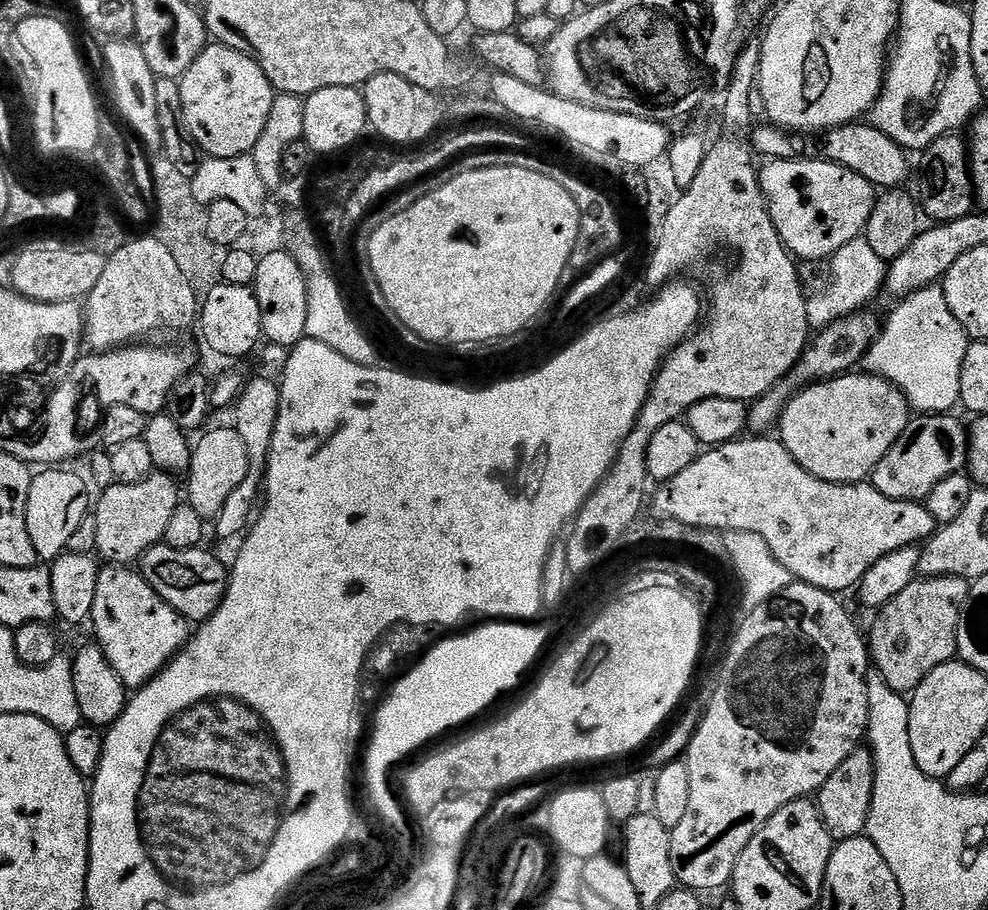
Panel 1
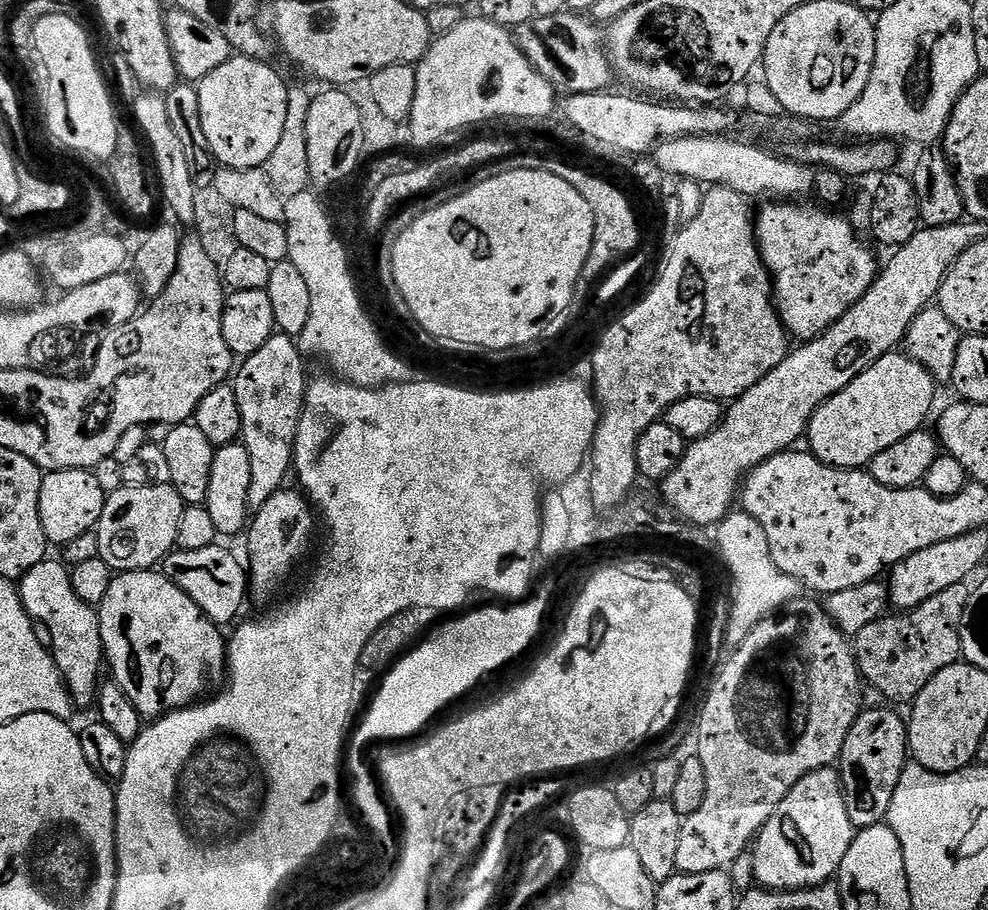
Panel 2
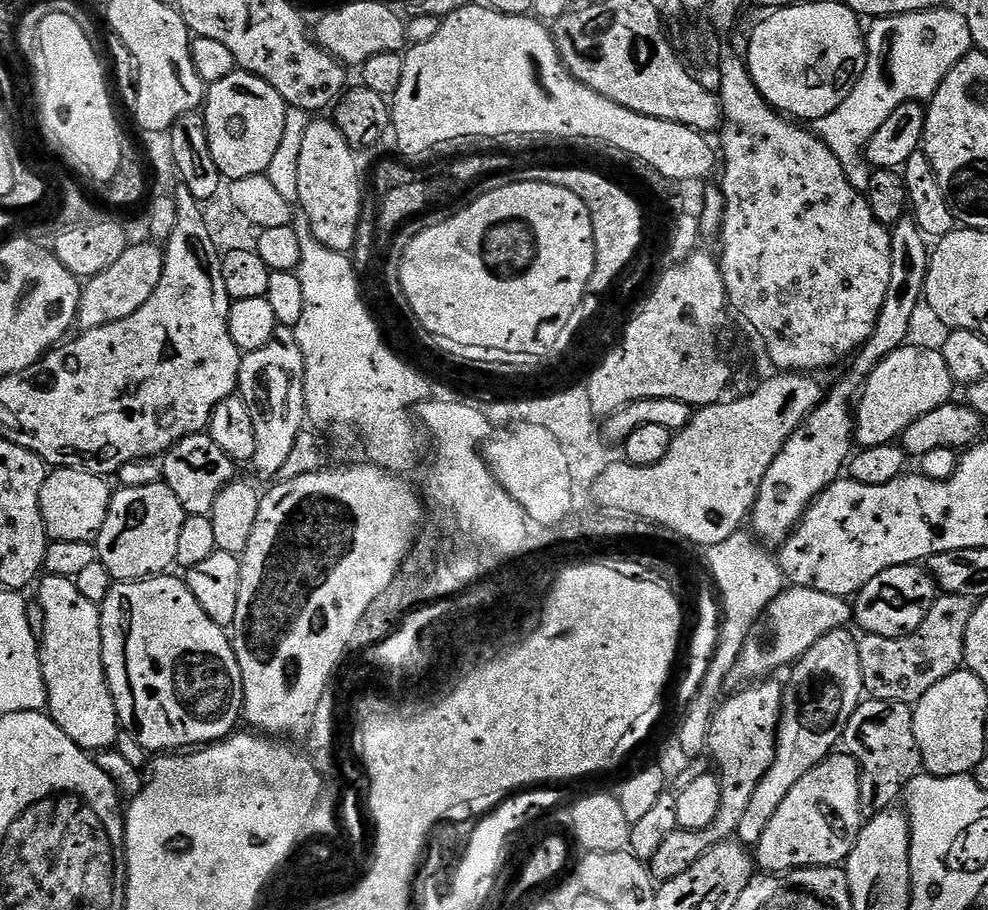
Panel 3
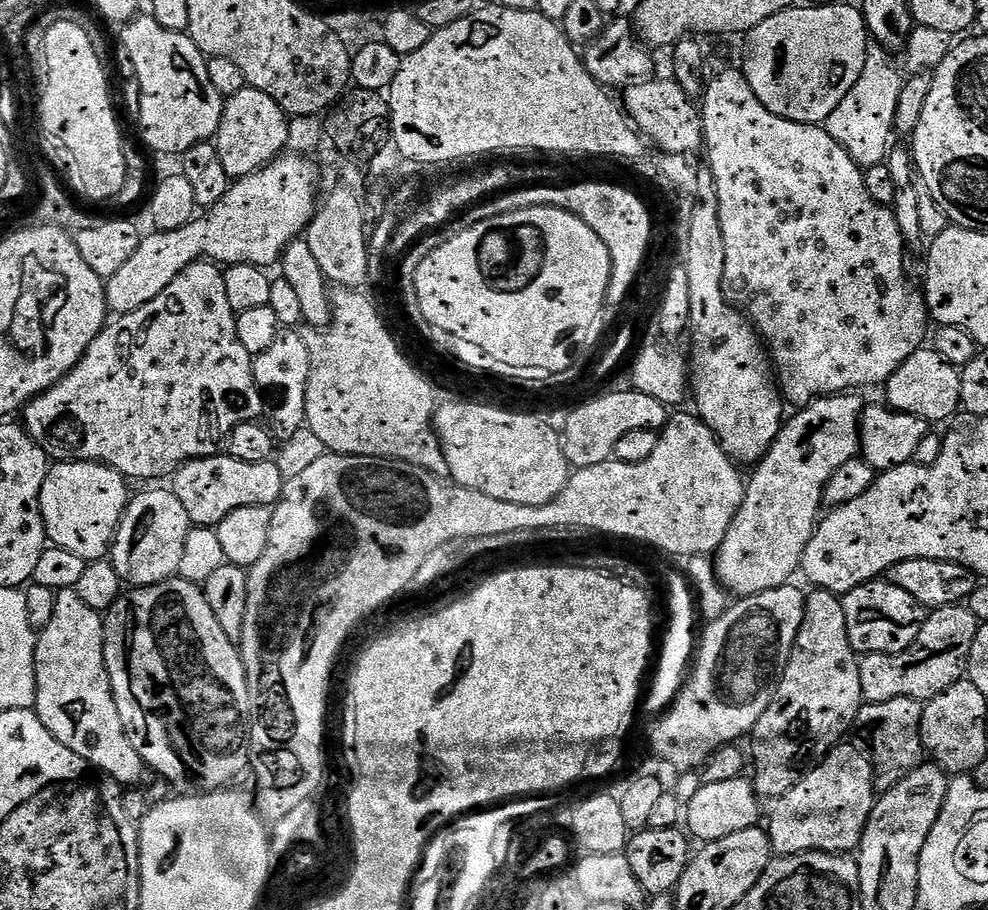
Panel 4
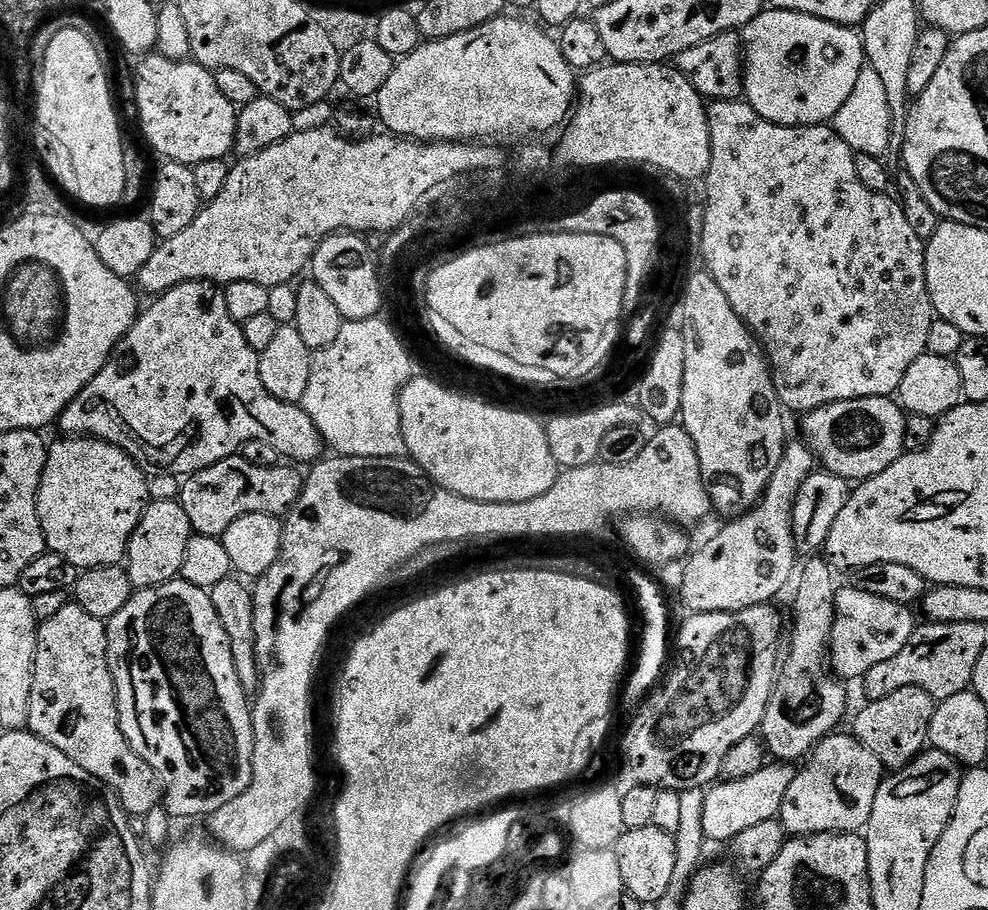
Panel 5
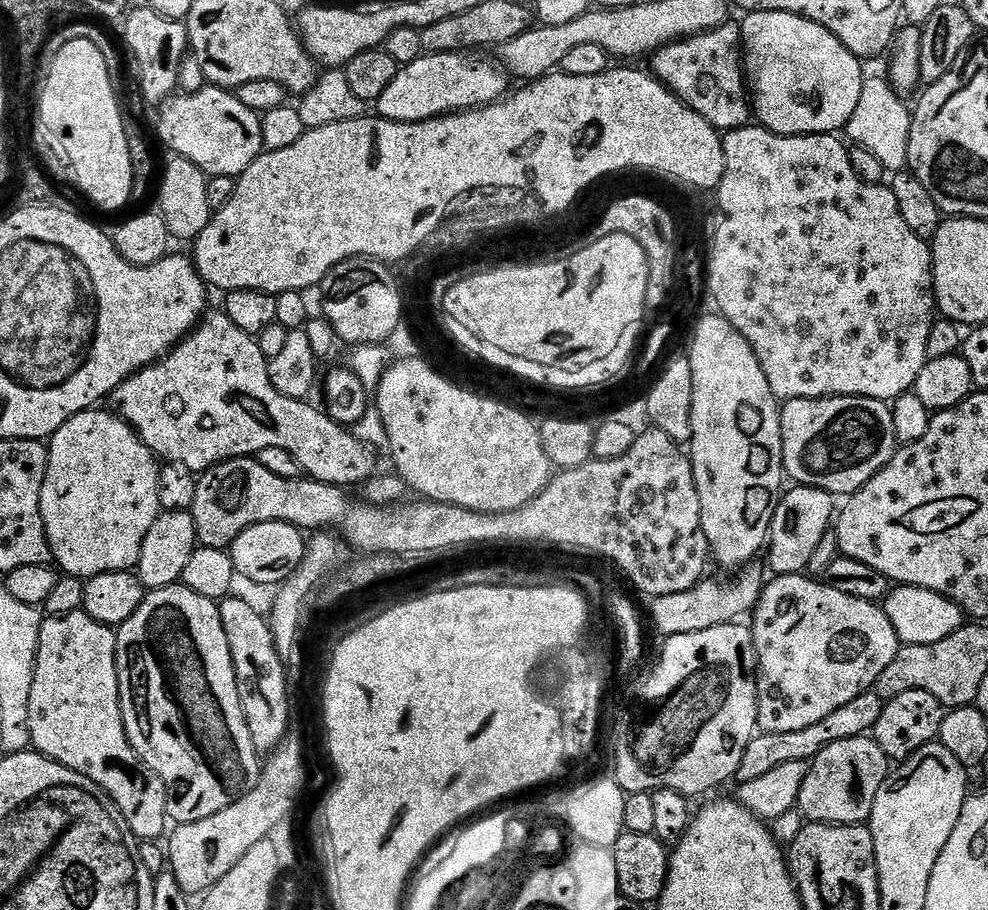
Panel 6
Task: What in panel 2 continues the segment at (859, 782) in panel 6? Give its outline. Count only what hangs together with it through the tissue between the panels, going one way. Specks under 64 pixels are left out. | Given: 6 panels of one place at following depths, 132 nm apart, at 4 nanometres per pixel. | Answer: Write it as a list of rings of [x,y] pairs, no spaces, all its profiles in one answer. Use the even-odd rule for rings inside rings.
[[[820,768],[802,778],[782,798],[766,823],[754,837],[750,848],[752,878],[761,889],[777,892],[803,892],[806,888],[818,888],[829,883],[837,875],[840,859],[844,857],[845,841],[840,841],[840,828],[836,825],[836,808],[832,799],[838,796],[838,776],[832,768]]]

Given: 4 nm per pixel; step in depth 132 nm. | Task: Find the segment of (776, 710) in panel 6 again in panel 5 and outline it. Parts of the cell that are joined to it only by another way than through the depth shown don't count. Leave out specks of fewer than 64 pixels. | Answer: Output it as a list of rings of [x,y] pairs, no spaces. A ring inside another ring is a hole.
[[[851,586],[841,587],[836,593],[836,621],[832,627],[832,642],[830,645],[830,663],[832,671],[837,677],[851,682],[855,678],[863,678],[867,672],[874,670],[874,666],[887,662],[910,642],[914,630],[918,627],[918,620],[912,617],[913,609],[906,604],[890,602],[887,598],[878,598],[874,594],[866,594],[862,590]]]

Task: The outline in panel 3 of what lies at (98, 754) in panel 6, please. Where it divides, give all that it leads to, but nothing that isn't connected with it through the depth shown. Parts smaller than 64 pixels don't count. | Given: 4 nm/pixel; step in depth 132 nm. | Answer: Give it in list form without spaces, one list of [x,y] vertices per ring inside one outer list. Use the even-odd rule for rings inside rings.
[[[45,575],[39,584],[38,603],[46,618],[44,635],[39,641],[42,674],[48,691],[46,711],[85,752],[103,753],[115,745],[118,721],[102,658],[100,605],[84,597],[75,580]]]

